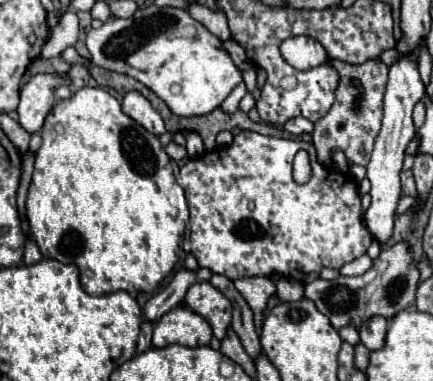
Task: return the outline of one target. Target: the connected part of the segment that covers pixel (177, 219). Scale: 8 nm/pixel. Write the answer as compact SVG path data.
M84 87L78 93L74 93L66 101L58 101L54 109L48 113L46 123L42 127L42 147L36 153L36 165L34 165L34 175L28 191L28 201L26 201L26 215L30 223L32 237L36 245L40 247L40 253L44 257L56 259L60 263L74 263L80 269L80 283L88 295L106 295L114 291L128 291L128 293L150 293L154 291L160 281L174 269L178 261L178 247L182 241L184 227L188 223L188 203L184 197L184 189L176 183L170 157L166 155L164 147L160 145L158 137L150 131L146 131L142 125L132 121L128 115L122 113L120 103L102 87Z

